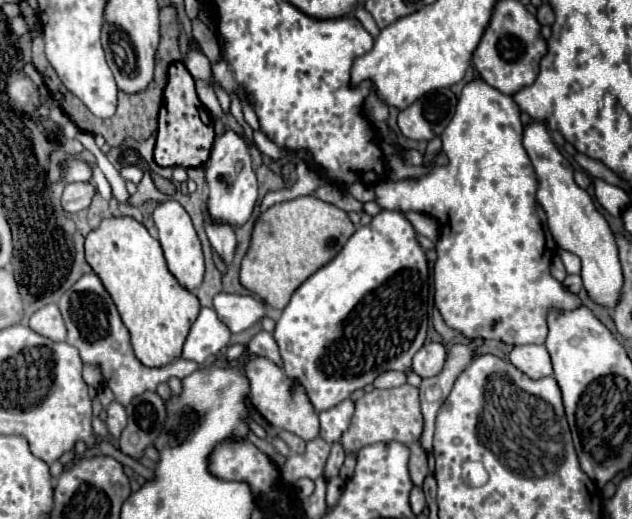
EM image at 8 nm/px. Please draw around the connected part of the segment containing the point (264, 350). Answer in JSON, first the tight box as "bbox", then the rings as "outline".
{"bbox":[248,331,282,367],"outline":[[[260,331],[258,335],[254,335],[252,341],[248,343],[248,351],[250,353],[256,353],[260,357],[266,357],[272,363],[276,363],[278,367],[282,367],[282,357],[280,357],[280,351],[278,351],[278,343],[272,337],[272,333]]]}

